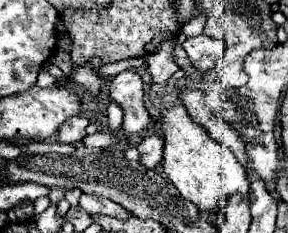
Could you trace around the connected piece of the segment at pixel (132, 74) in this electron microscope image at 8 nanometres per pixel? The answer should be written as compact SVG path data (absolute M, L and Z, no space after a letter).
M123 70L113 76L109 96L123 108L123 134L141 134L149 124L149 114L143 108L143 80L135 70Z

